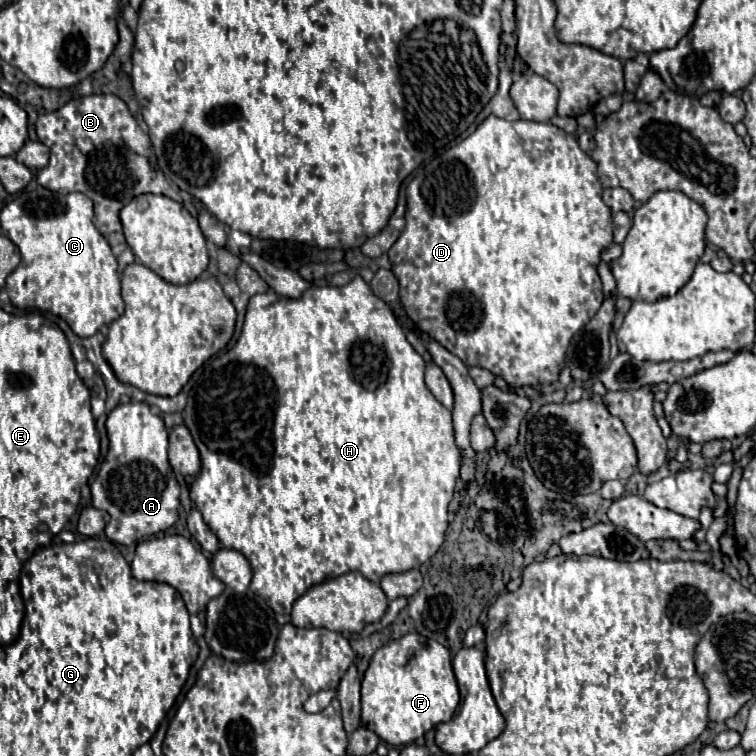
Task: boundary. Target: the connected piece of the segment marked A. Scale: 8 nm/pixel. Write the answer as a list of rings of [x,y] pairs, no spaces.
[[[128,402],[118,404],[106,420],[106,430],[110,438],[110,450],[106,460],[100,464],[100,470],[92,482],[92,504],[104,512],[110,514],[110,524],[106,526],[108,540],[130,546],[136,544],[142,536],[152,536],[158,532],[164,532],[178,520],[178,508],[180,508],[180,486],[174,478],[174,472],[168,464],[168,434],[164,428],[164,420],[150,412],[148,404],[144,402]]]

